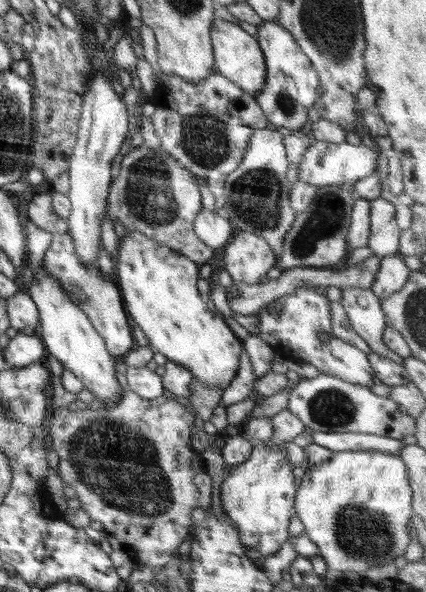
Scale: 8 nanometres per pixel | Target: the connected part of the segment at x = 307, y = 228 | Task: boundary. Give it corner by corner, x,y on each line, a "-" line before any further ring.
329,185
319,188
306,211
296,215
289,231
285,234
284,244
277,267
288,269
292,267
334,267
343,265
349,255
346,235
350,224
355,197
339,185

